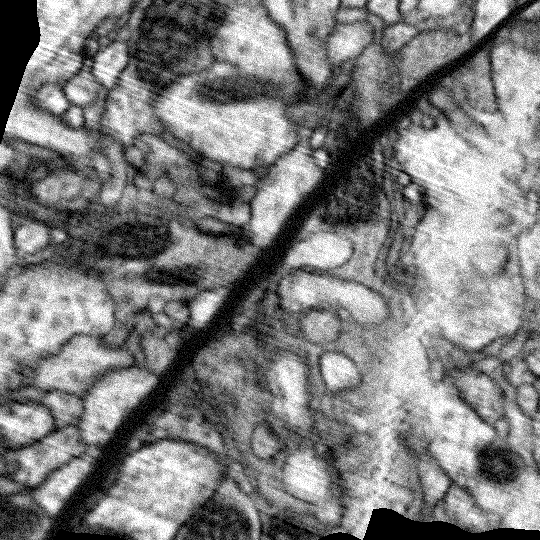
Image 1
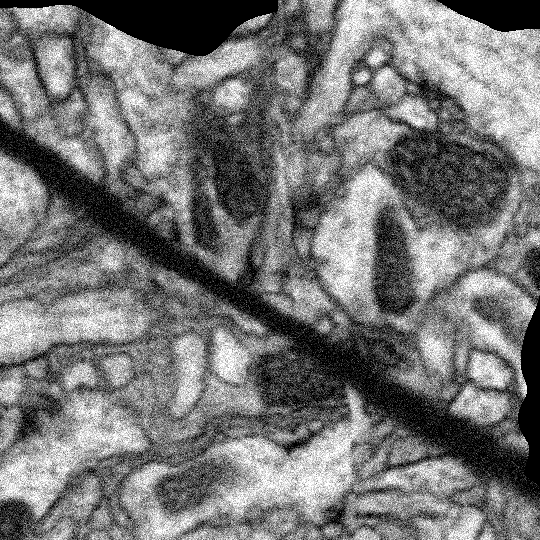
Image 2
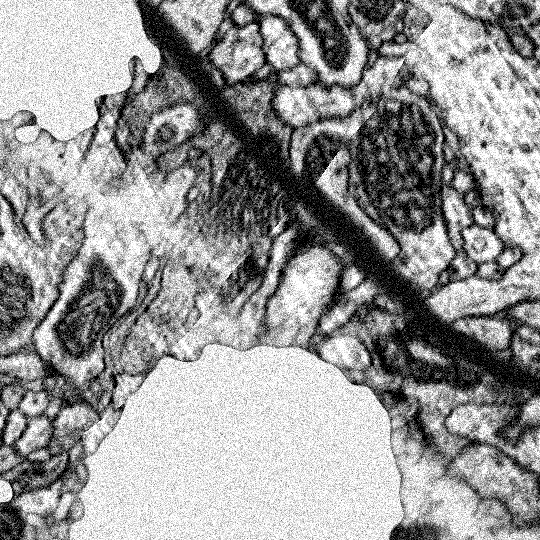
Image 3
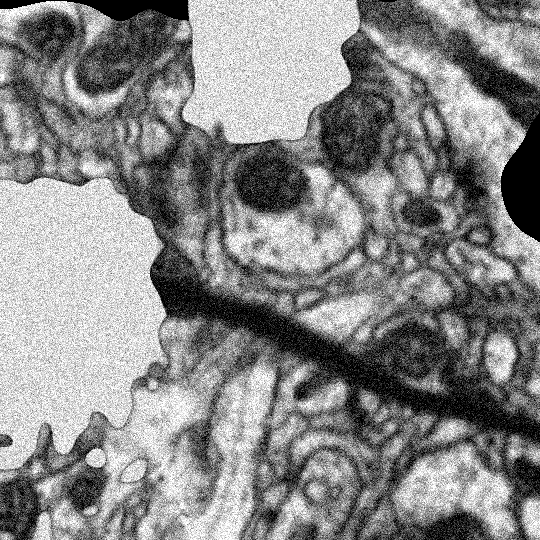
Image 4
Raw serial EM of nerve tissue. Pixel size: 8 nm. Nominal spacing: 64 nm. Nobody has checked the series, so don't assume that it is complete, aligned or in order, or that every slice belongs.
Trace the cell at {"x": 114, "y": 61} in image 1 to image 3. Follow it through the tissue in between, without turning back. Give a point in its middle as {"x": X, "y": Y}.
{"x": 459, "y": 216}

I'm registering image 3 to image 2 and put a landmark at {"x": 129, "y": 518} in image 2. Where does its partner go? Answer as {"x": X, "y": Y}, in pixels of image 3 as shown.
{"x": 50, "y": 376}

